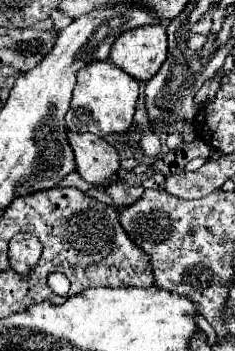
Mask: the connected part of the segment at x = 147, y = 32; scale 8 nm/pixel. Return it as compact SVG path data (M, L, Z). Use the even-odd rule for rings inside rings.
M142 26L118 36L110 50L110 62L136 80L148 82L166 60L166 26Z

